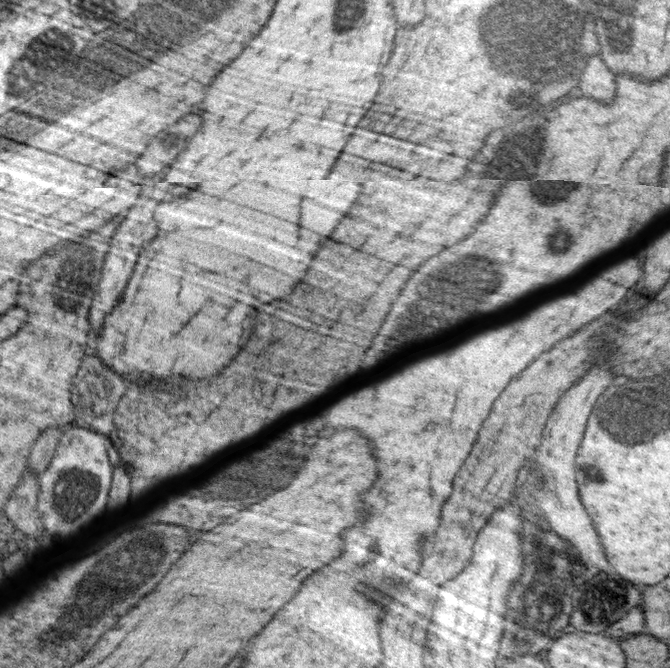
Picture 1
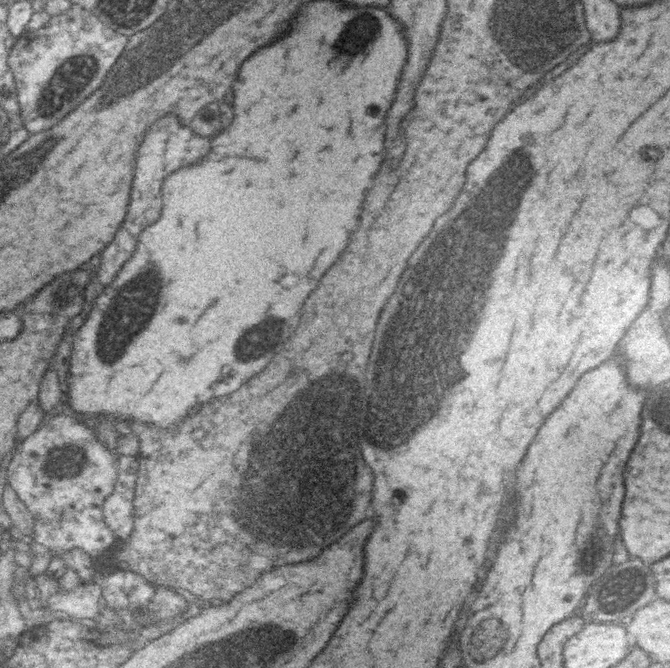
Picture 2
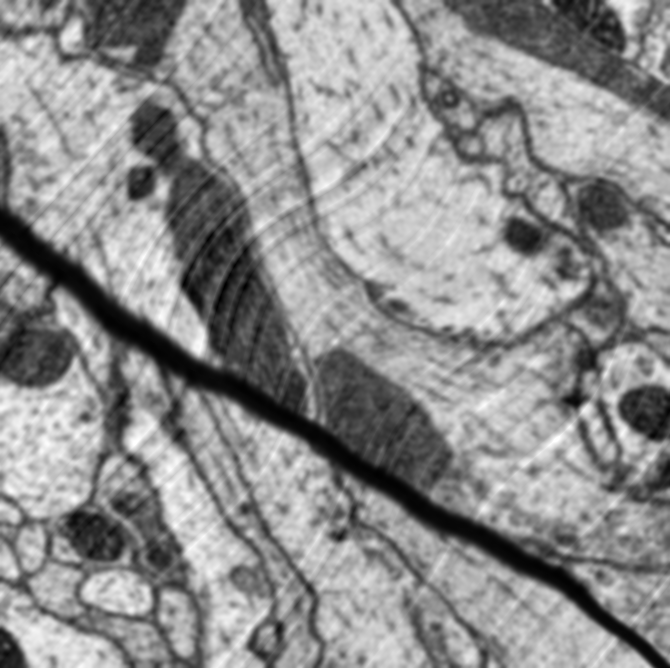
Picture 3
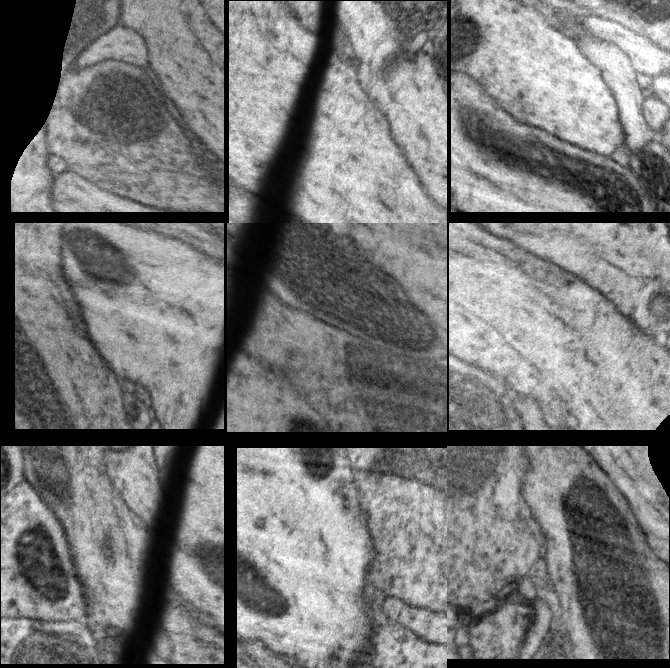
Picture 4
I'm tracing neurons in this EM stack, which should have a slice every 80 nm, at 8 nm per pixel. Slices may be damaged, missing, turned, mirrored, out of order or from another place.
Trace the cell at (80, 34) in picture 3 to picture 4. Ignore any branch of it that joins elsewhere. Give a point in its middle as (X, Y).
(123, 43)

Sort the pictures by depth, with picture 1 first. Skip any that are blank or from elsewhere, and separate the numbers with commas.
1, 3, 2, 4

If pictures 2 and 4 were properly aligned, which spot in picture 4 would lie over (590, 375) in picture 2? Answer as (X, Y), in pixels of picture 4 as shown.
(396, 131)

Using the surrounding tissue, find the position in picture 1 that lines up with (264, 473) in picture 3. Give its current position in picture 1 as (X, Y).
(427, 495)

